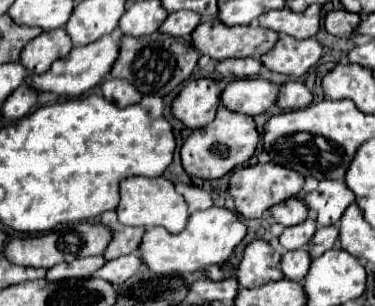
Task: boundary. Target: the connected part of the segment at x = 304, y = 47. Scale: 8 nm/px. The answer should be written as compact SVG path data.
M280 36L276 46L270 52L266 52L260 58L260 62L272 72L302 76L320 60L322 54L324 48L316 38L294 40L290 36Z

